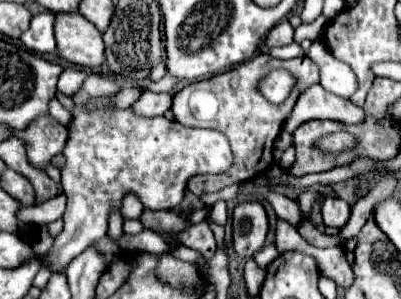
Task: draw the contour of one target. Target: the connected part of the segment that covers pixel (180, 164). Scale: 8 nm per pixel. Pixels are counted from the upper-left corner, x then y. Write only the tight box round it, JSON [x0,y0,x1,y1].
[43,74,233,272]

